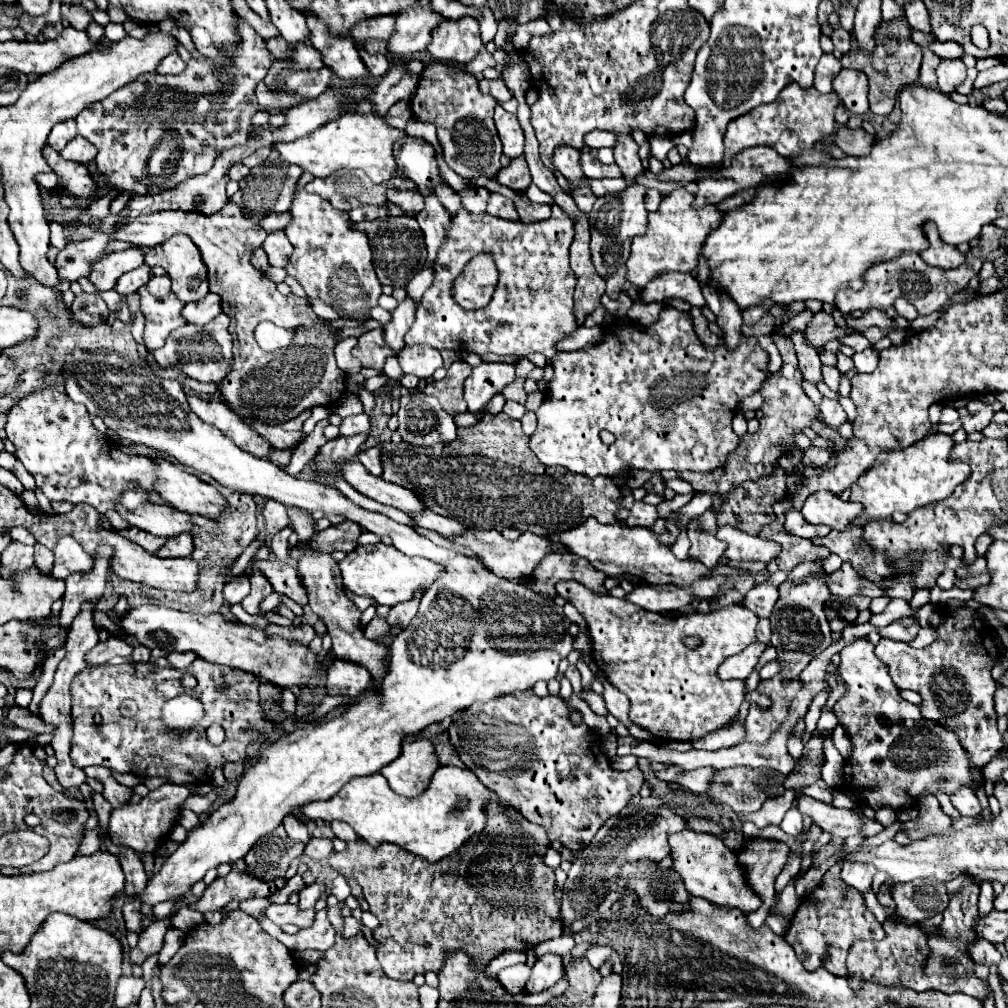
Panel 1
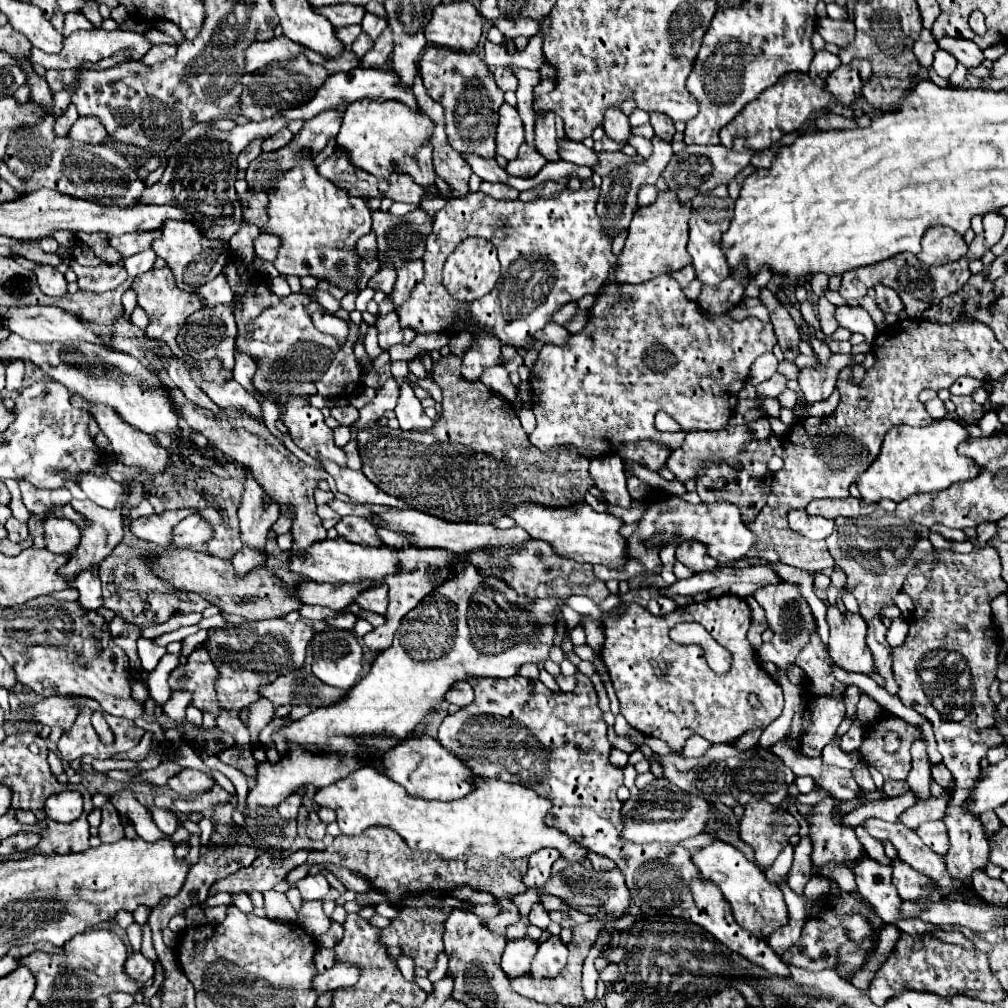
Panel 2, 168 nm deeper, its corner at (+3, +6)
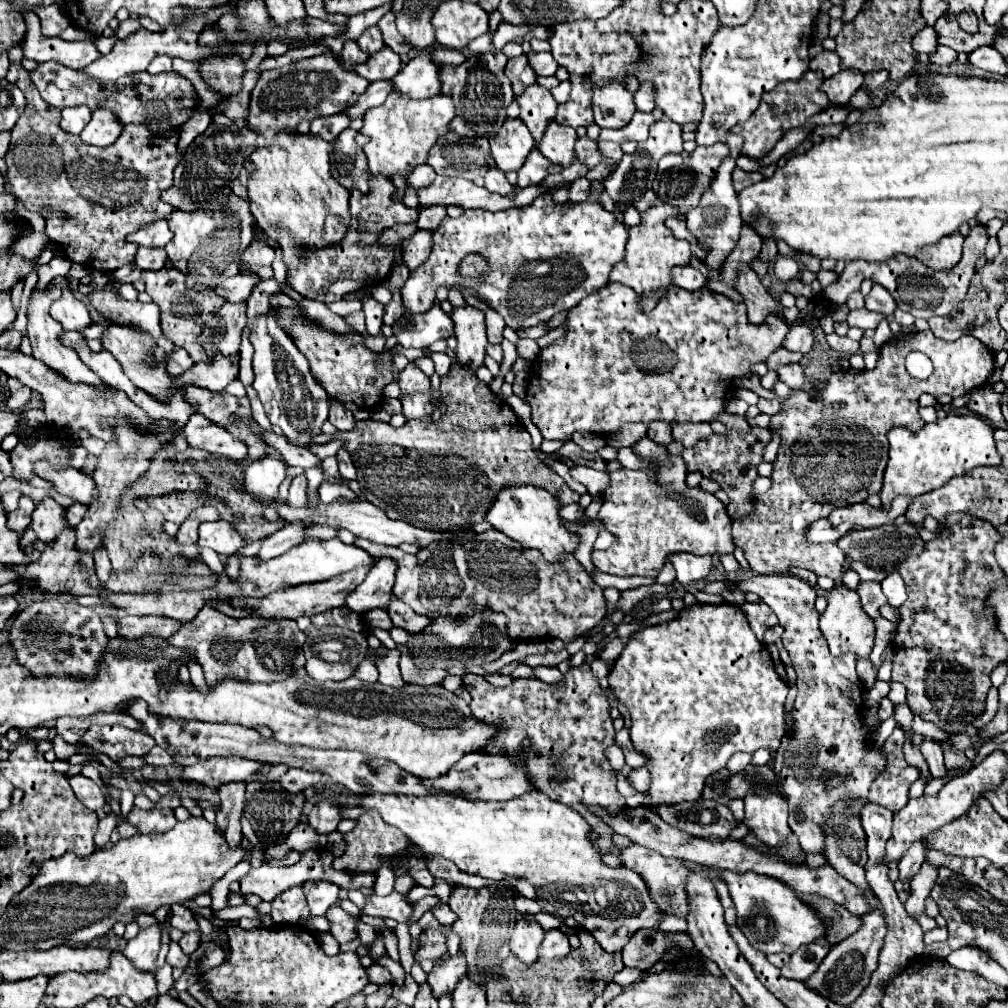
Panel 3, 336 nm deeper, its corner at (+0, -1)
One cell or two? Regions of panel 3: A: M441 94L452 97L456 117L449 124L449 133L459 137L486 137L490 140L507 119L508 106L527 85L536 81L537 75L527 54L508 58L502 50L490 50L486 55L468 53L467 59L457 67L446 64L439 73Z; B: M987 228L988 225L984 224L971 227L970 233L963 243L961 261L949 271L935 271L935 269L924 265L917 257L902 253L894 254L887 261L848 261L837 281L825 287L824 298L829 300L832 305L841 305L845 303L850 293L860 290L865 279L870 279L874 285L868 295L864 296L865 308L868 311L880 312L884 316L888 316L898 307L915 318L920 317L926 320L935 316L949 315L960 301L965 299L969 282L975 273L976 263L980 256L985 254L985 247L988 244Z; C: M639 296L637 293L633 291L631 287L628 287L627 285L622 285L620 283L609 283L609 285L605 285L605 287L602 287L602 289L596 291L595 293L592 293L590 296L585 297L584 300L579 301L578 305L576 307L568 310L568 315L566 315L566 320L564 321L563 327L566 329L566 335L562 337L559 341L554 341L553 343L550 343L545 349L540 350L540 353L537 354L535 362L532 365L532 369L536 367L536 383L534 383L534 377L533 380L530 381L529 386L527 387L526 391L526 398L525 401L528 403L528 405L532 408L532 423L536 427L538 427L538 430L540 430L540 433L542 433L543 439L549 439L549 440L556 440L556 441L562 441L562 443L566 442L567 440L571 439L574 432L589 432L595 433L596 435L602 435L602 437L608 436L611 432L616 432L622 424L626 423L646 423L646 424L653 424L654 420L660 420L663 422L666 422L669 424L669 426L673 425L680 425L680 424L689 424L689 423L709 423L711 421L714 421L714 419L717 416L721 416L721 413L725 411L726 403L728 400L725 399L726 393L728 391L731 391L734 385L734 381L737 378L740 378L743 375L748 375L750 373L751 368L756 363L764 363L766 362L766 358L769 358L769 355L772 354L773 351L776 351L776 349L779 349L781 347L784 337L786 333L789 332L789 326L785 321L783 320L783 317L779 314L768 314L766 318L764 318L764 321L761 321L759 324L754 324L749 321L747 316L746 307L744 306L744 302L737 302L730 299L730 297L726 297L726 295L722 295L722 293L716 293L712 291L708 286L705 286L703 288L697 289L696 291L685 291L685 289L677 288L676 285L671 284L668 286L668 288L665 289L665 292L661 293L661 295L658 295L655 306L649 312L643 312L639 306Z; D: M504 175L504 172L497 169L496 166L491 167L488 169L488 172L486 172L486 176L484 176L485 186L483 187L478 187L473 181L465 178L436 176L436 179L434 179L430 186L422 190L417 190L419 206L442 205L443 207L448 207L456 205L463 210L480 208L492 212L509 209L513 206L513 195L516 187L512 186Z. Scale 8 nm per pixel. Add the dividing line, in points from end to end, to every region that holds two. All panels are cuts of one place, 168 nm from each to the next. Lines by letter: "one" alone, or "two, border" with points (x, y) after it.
A: two, border (509, 58), (504, 65), (504, 73), (510, 82), (511, 89), (515, 93)
B: two, border (874, 283), (880, 284), (889, 293), (897, 306)
C: one
D: two, border (485, 185), (492, 192), (505, 195), (510, 194), (512, 196)

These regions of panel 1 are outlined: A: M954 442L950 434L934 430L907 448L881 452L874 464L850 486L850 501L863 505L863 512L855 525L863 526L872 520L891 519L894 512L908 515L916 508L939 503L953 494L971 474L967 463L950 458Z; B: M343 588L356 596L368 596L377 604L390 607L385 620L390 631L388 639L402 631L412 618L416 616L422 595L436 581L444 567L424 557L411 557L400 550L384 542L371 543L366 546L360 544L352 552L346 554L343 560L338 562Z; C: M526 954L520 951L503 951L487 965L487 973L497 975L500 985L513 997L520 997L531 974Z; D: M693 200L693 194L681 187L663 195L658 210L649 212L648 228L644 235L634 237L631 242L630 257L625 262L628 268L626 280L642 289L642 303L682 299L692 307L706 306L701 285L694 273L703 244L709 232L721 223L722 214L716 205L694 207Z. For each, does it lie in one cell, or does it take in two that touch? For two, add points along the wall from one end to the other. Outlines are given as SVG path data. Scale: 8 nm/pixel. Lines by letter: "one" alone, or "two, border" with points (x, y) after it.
A: one
B: two, border (423, 590), (419, 589), (406, 601), (396, 603), (390, 607)
C: two, border (525, 963), (521, 962), (506, 966), (497, 974)
D: two, border (693, 274), (691, 272), (666, 271), (654, 277), (643, 289)

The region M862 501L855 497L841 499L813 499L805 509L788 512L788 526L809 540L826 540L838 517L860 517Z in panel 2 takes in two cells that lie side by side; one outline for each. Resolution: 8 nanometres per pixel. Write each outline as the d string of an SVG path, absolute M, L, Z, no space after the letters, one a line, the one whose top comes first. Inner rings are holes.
M855 497L841 499L813 499L804 509L809 515L819 515L829 520L838 517L860 517L862 501Z
M794 509L788 512L788 526L809 540L826 540L832 536L834 520L809 515L804 509Z

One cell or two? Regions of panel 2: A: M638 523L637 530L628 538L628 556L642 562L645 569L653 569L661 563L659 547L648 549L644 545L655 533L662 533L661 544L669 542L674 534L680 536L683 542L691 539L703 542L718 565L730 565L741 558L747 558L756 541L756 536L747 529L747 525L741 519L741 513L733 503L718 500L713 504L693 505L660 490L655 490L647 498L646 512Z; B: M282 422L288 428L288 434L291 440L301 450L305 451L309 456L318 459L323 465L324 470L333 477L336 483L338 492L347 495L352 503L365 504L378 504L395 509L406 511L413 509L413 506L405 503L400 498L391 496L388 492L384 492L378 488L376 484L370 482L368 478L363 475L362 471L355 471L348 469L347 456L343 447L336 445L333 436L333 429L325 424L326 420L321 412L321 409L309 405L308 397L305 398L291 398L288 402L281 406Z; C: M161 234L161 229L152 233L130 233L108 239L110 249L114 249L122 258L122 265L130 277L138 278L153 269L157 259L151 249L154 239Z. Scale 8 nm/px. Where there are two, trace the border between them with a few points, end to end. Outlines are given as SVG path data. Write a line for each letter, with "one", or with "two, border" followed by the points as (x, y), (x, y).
A: one
B: two, border (320, 461), (329, 460), (341, 468), (347, 469)
C: two, border (150, 249), (136, 253), (122, 259)

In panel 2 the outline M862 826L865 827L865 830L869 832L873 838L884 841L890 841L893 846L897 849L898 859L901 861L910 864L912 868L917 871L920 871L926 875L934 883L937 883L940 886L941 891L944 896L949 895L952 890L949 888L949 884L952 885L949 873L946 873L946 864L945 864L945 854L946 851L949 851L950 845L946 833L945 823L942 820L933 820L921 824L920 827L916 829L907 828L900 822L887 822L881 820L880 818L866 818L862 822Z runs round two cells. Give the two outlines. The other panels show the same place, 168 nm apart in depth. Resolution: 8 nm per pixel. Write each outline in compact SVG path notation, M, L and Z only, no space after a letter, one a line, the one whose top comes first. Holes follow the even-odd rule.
M866 818L862 826L873 838L890 841L897 849L898 859L910 864L912 868L926 875L940 886L944 896L949 895L952 885L949 873L946 873L944 857L933 852L921 841L916 829L907 828L900 822L887 822L880 818Z
M933 820L921 824L916 828L921 841L933 852L945 857L950 845L946 833L945 823L942 820Z

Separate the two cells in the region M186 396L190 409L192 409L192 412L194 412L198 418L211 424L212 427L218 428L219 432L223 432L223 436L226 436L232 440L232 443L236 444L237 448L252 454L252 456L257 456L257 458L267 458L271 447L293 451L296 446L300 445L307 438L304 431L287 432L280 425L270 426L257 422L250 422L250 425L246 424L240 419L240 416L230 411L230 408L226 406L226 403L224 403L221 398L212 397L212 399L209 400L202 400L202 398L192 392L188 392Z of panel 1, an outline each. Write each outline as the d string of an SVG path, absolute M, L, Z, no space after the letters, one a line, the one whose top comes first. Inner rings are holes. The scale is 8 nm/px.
M188 392L186 396L192 412L212 427L218 428L219 432L223 432L223 436L232 440L237 448L257 458L268 457L271 451L268 440L256 434L249 424L240 419L240 416L230 411L221 398L212 397L209 400L202 400L192 392Z
M250 422L250 428L256 432L256 434L264 437L268 440L271 447L279 449L293 449L300 445L306 438L307 435L304 431L299 432L287 432L282 426L270 426L257 422Z

